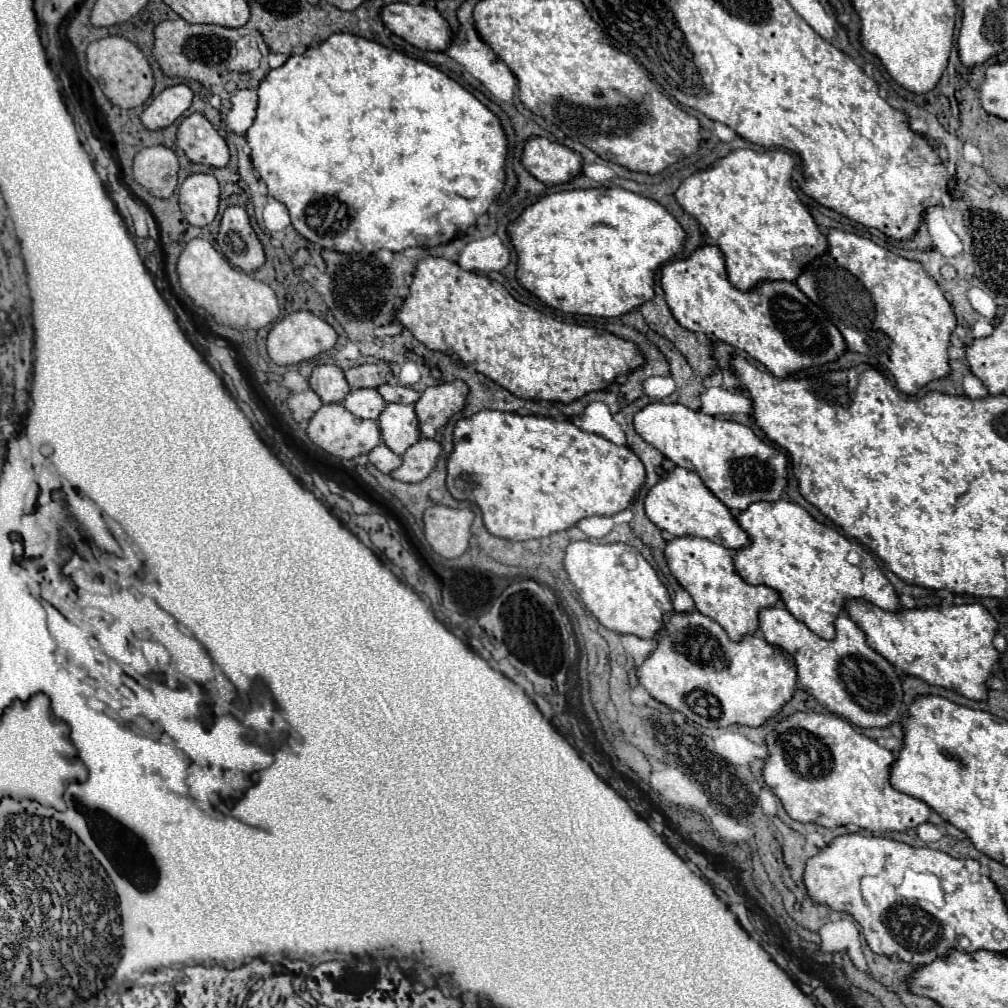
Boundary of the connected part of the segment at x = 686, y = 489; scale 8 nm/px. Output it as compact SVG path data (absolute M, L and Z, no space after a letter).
M676 466L672 472L662 474L658 484L654 484L648 490L644 500L644 510L646 516L660 530L670 532L672 536L700 536L716 544L722 544L728 550L736 550L748 544L748 536L740 528L740 524L736 524L732 512L706 488L706 484L700 480L698 474L686 468Z

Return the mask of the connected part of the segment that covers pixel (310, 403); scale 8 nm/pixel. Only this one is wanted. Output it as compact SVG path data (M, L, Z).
M304 390L304 392L290 392L288 394L288 408L292 412L292 418L296 422L308 422L312 418L312 412L316 412L316 408L322 406L320 398L316 396L316 392L312 390Z

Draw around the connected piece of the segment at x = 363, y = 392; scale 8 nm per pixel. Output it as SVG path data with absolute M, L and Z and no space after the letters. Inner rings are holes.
M360 388L360 390L352 390L344 398L342 406L348 412L352 412L354 416L358 416L358 418L376 420L380 416L380 412L384 410L386 402L384 402L384 398L376 390L372 390L372 388Z

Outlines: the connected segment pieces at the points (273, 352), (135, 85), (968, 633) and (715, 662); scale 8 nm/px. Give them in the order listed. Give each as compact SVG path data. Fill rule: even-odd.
M300 310L300 312L288 314L286 318L282 318L280 322L276 322L272 326L272 330L268 332L268 338L266 338L266 346L268 346L268 356L276 364L290 366L290 364L298 364L298 362L310 360L310 358L330 350L336 344L336 338L338 336L336 336L334 328L328 322L320 320L318 316L314 316L308 310Z
M110 36L96 40L86 50L86 68L98 80L106 98L120 108L136 108L142 106L154 88L154 78L146 56L136 48L130 40L122 36Z
M858 598L846 600L844 610L864 632L866 644L896 668L910 676L918 676L928 684L956 690L970 700L986 700L986 680L992 674L992 666L998 662L998 650L992 644L998 622L984 606L974 602L948 608L926 606L886 612L872 602Z
M698 610L688 614L664 614L664 628L658 632L656 650L636 668L636 676L652 698L672 710L682 712L688 720L704 728L722 728L730 724L762 726L768 718L778 714L778 710L794 696L796 690L796 666L792 656L788 656L786 662L780 648L770 646L764 638L754 634L744 636L740 642L732 642L718 622L700 614Z

